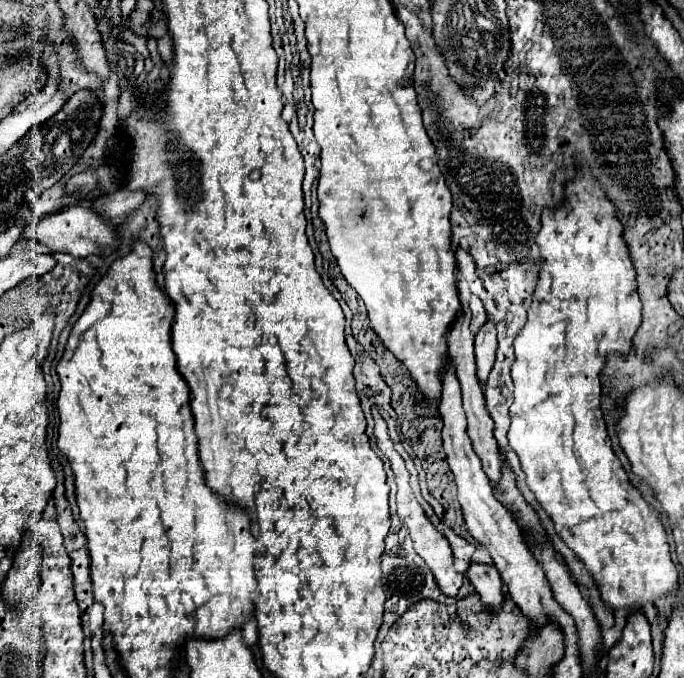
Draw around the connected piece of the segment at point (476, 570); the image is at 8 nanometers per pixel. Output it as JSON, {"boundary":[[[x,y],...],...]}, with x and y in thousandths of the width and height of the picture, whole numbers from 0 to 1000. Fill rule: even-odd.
{"boundary":[[[692,829],[680,850],[694,864],[694,873],[703,879],[703,888],[706,888],[709,900],[718,903],[718,906],[727,906],[732,900],[735,885],[738,885],[735,858],[732,858],[732,850],[730,850],[727,838]]]}

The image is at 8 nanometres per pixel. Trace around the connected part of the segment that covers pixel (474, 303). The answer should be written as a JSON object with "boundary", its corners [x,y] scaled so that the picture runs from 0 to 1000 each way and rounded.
{"boundary":[[[689,437],[686,454],[689,454],[689,490],[697,493],[703,487],[703,481],[712,475],[712,463],[709,463],[706,445],[697,437]]]}

